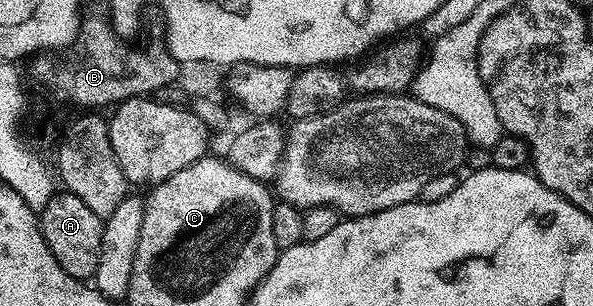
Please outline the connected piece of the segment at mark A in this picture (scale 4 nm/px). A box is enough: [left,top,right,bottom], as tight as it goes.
[39,191,103,282]

